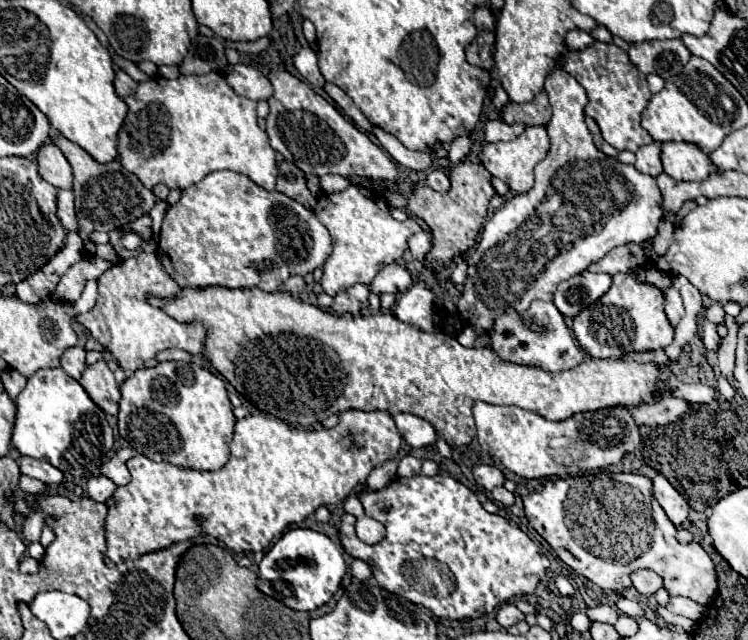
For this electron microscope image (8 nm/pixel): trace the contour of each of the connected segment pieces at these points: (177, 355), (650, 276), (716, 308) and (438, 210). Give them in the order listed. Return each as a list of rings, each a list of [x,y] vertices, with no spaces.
[[[169,349],[169,351],[163,351],[163,353],[159,353],[159,355],[155,357],[156,364],[161,363],[161,361],[171,361],[171,359],[187,361],[187,359],[191,359],[191,355],[185,353],[185,351],[179,351],[179,349]]]
[[[647,269],[647,281],[649,281],[651,285],[655,285],[655,287],[661,287],[663,291],[665,291],[667,287],[671,287],[671,277],[665,275],[665,273],[659,271],[659,269]]]
[[[713,303],[711,307],[705,309],[705,319],[711,323],[723,323],[723,317],[725,317],[725,311],[719,303]]]
[[[461,161],[451,169],[451,189],[447,193],[437,193],[429,189],[427,185],[415,185],[413,193],[409,197],[404,197],[398,193],[386,191],[385,197],[390,207],[404,207],[417,217],[421,217],[427,227],[433,233],[433,247],[425,255],[423,265],[429,271],[441,271],[445,263],[453,261],[453,257],[467,253],[469,249],[475,247],[477,235],[479,235],[479,225],[485,223],[487,213],[489,213],[489,199],[495,195],[495,189],[491,185],[493,175],[483,167],[475,165],[471,161]]]

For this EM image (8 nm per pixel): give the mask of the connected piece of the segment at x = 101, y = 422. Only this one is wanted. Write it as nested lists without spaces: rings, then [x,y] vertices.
[[[61,367],[41,369],[27,379],[27,387],[15,399],[15,423],[11,443],[15,449],[33,459],[61,467],[69,481],[79,483],[95,473],[113,447],[113,431],[105,413],[91,401],[85,389]]]

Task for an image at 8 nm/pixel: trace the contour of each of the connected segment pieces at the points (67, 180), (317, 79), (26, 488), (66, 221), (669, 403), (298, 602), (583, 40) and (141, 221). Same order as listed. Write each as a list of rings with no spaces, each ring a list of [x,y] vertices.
[[[53,143],[39,147],[37,165],[39,165],[39,175],[47,183],[51,183],[53,187],[57,187],[57,189],[71,189],[73,187],[71,165]]]
[[[305,47],[301,49],[295,59],[293,59],[293,65],[297,67],[297,71],[313,85],[313,87],[319,87],[323,89],[325,87],[325,79],[323,75],[319,73],[319,67],[317,67],[317,55],[311,47]]]
[[[21,473],[21,477],[19,477],[19,487],[21,487],[21,491],[27,493],[27,495],[41,495],[41,493],[47,491],[45,483],[41,483],[41,481],[37,481],[37,479],[31,479],[31,477],[23,475],[23,473]]]
[[[73,191],[57,193],[57,215],[67,231],[79,231],[75,209],[73,209]]]
[[[661,399],[657,403],[643,403],[637,405],[633,411],[633,417],[637,419],[637,425],[665,425],[671,423],[673,419],[681,417],[683,413],[689,411],[689,403],[683,399]]]
[[[289,529],[261,559],[259,577],[267,579],[273,597],[297,611],[315,611],[339,589],[347,567],[341,549],[323,533],[313,529]]]
[[[569,31],[565,37],[565,45],[571,51],[583,51],[587,45],[591,45],[591,35],[585,31]]]
[[[149,215],[139,217],[137,221],[133,221],[133,223],[131,223],[131,229],[147,241],[147,239],[151,237],[151,217],[149,217]]]

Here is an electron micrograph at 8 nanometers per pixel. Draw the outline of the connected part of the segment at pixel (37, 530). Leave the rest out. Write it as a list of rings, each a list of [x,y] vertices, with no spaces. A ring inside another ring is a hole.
[[[33,511],[29,517],[25,517],[25,521],[23,521],[23,525],[21,525],[21,535],[23,535],[23,539],[27,539],[29,543],[31,543],[31,541],[39,541],[43,523],[45,523],[45,515],[43,515],[41,511]]]

